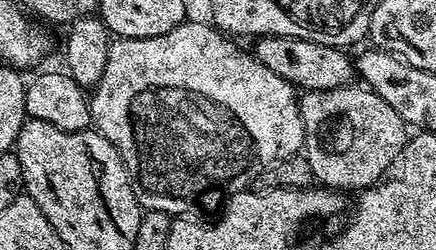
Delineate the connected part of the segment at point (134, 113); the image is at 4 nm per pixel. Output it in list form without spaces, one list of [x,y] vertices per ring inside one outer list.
[[[186,19],[175,31],[167,31],[167,35],[155,35],[155,39],[122,37],[110,44],[104,77],[96,89],[92,90],[89,112],[97,132],[102,133],[119,151],[142,210],[170,215],[193,215],[197,209],[197,196],[207,192],[209,185],[222,189],[225,195],[242,192],[248,186],[245,185],[248,181],[256,182],[264,171],[302,152],[305,143],[305,118],[298,90],[287,79],[271,71],[271,67],[264,65],[252,52],[244,53],[236,43],[238,44],[236,40],[230,39],[212,24],[204,25],[201,21]]]

